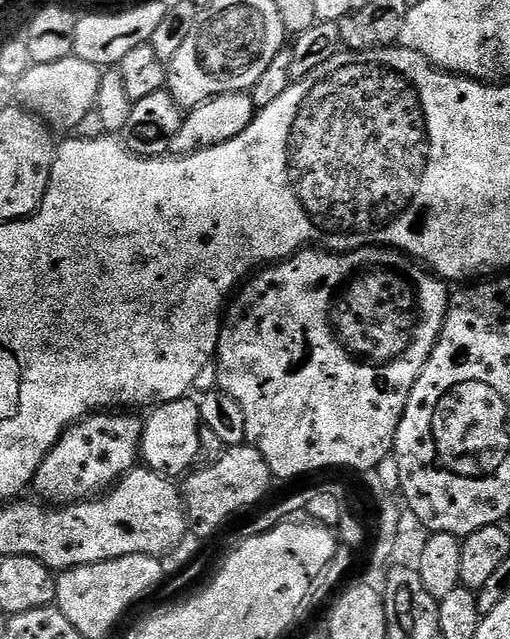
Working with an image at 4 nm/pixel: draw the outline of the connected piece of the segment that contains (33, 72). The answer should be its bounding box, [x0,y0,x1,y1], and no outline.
[16,55,102,130]

